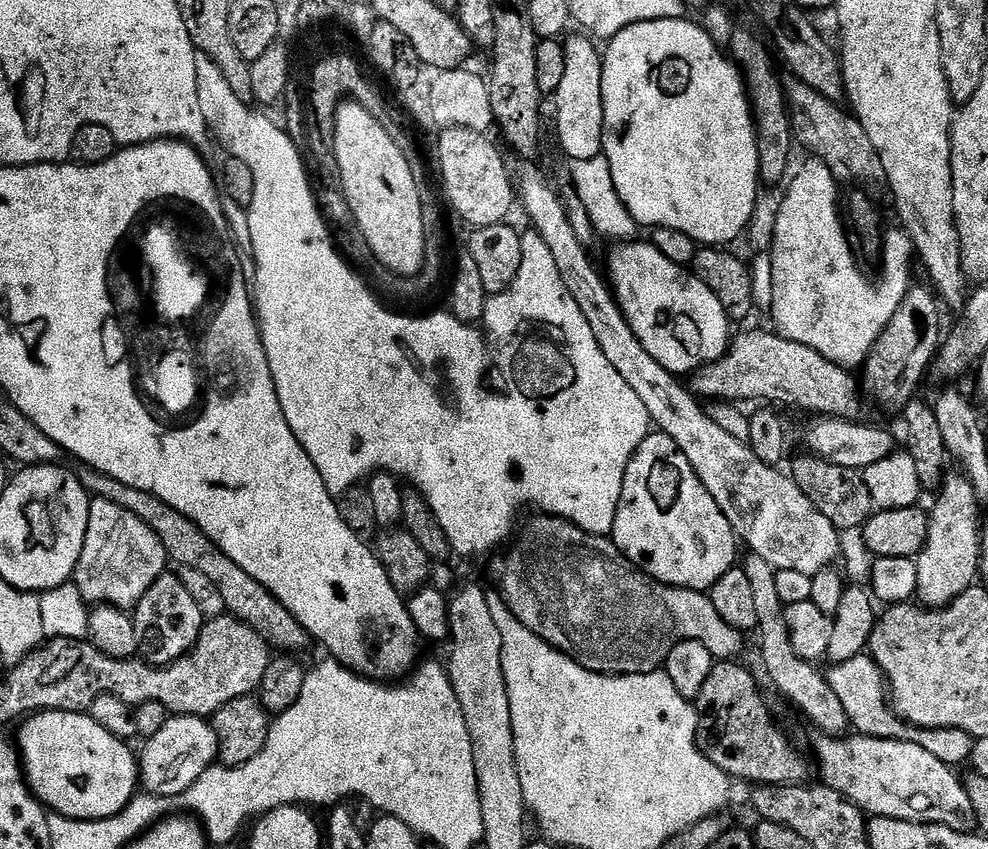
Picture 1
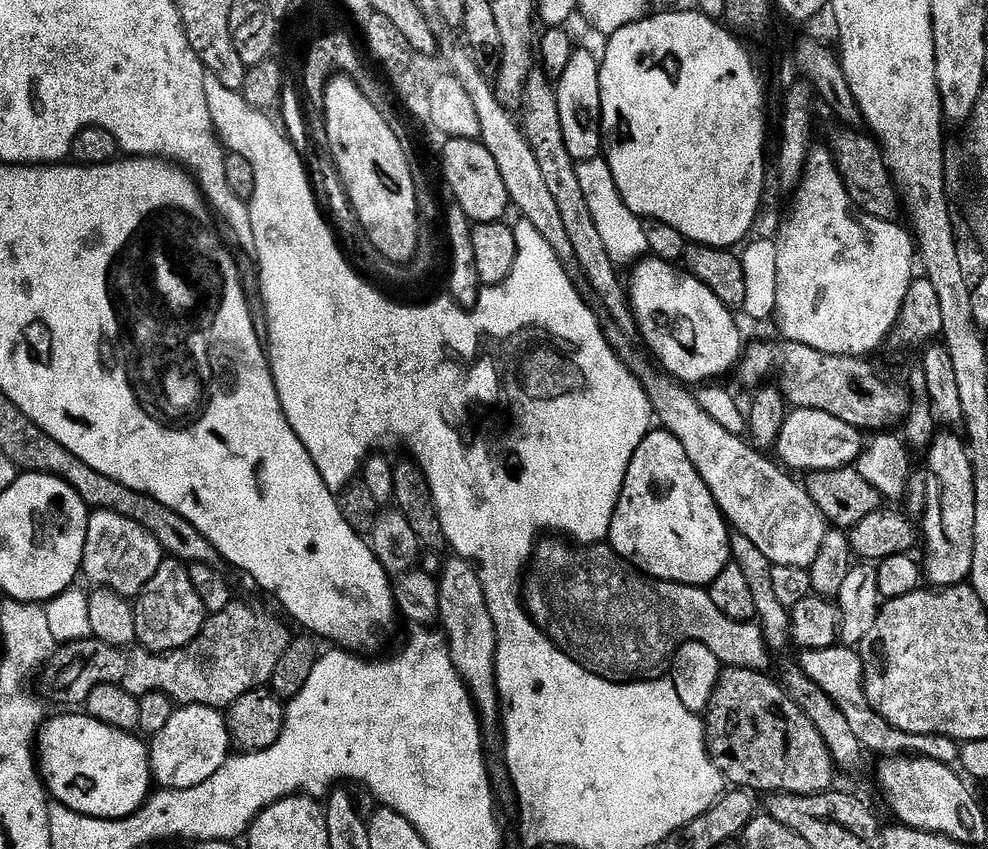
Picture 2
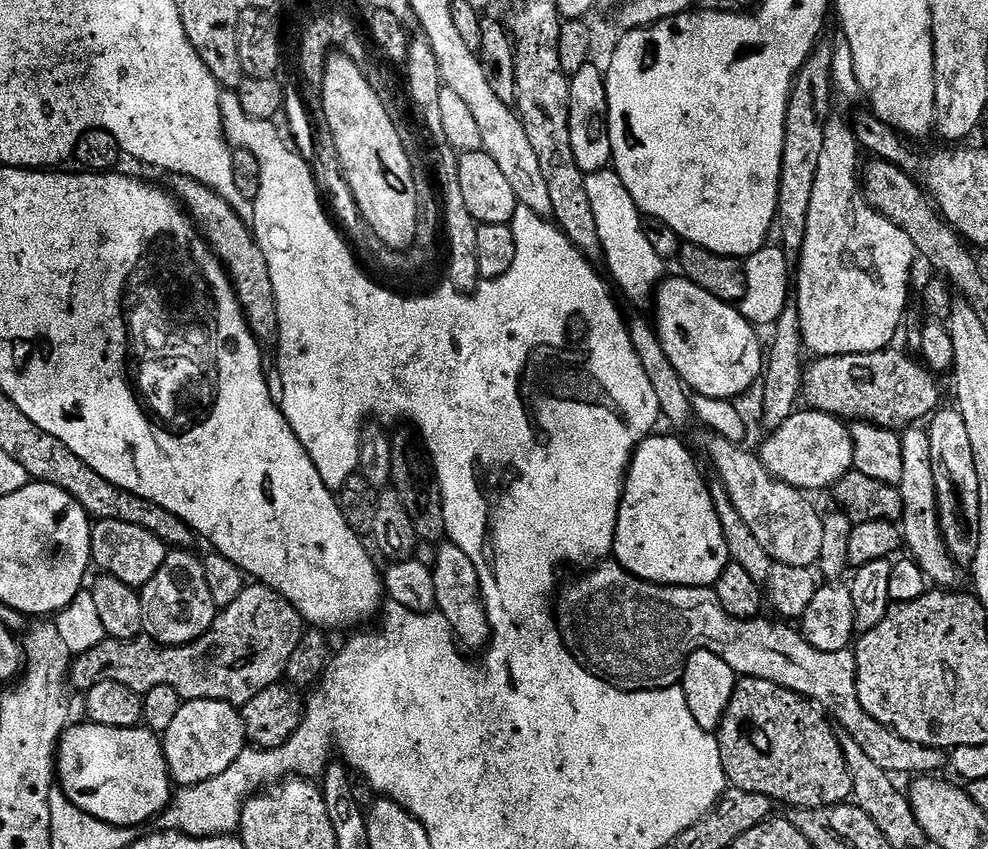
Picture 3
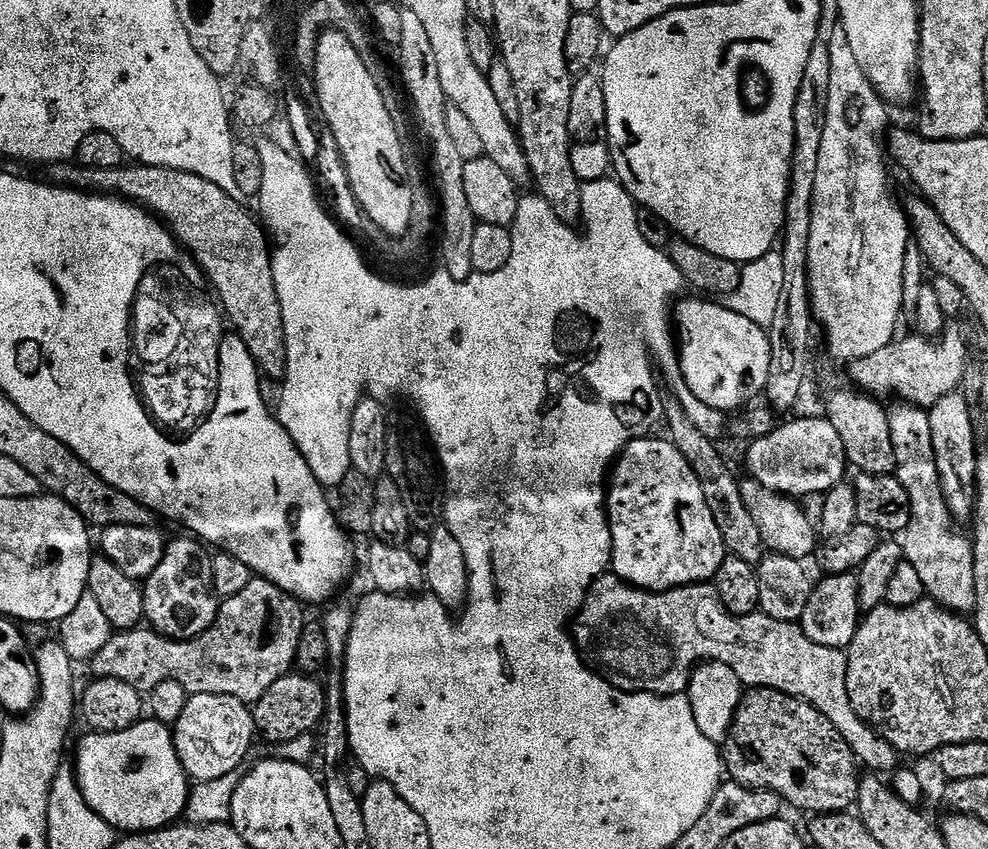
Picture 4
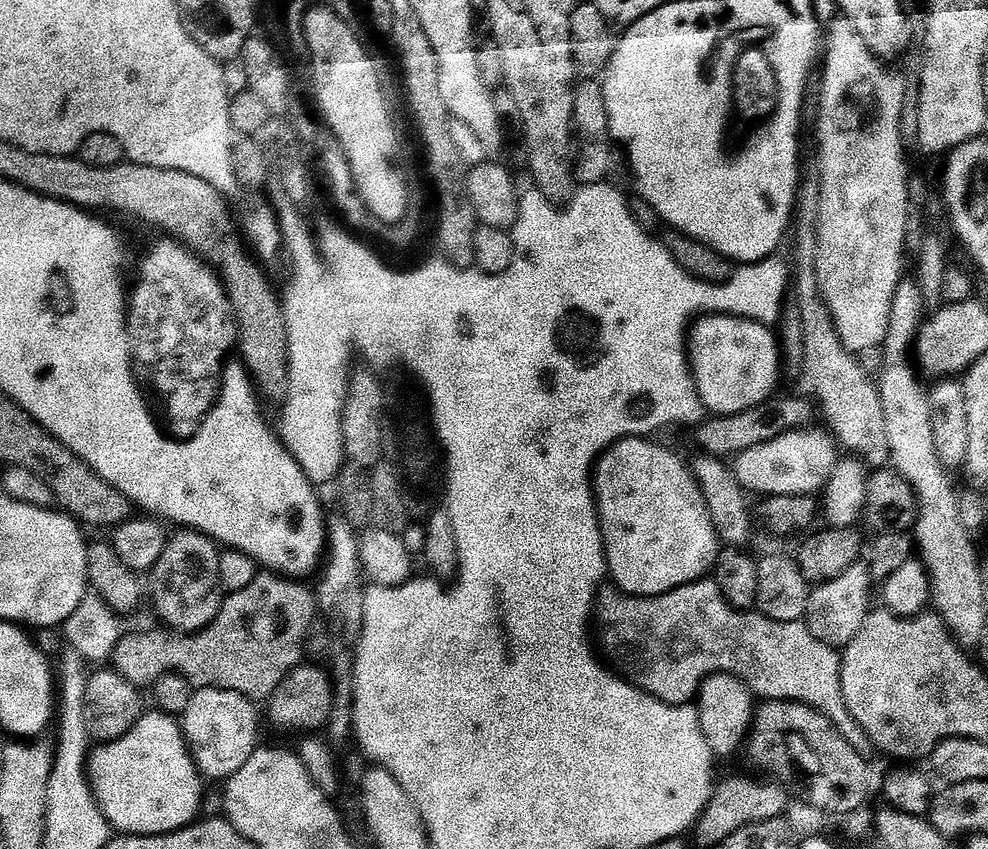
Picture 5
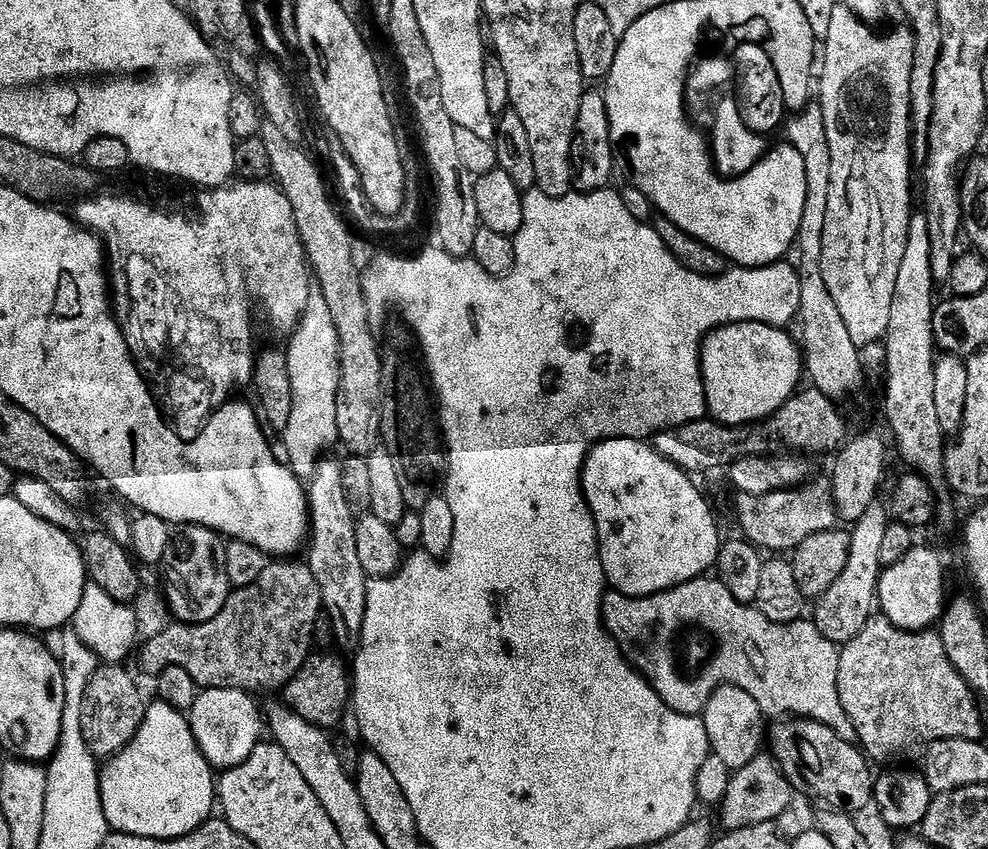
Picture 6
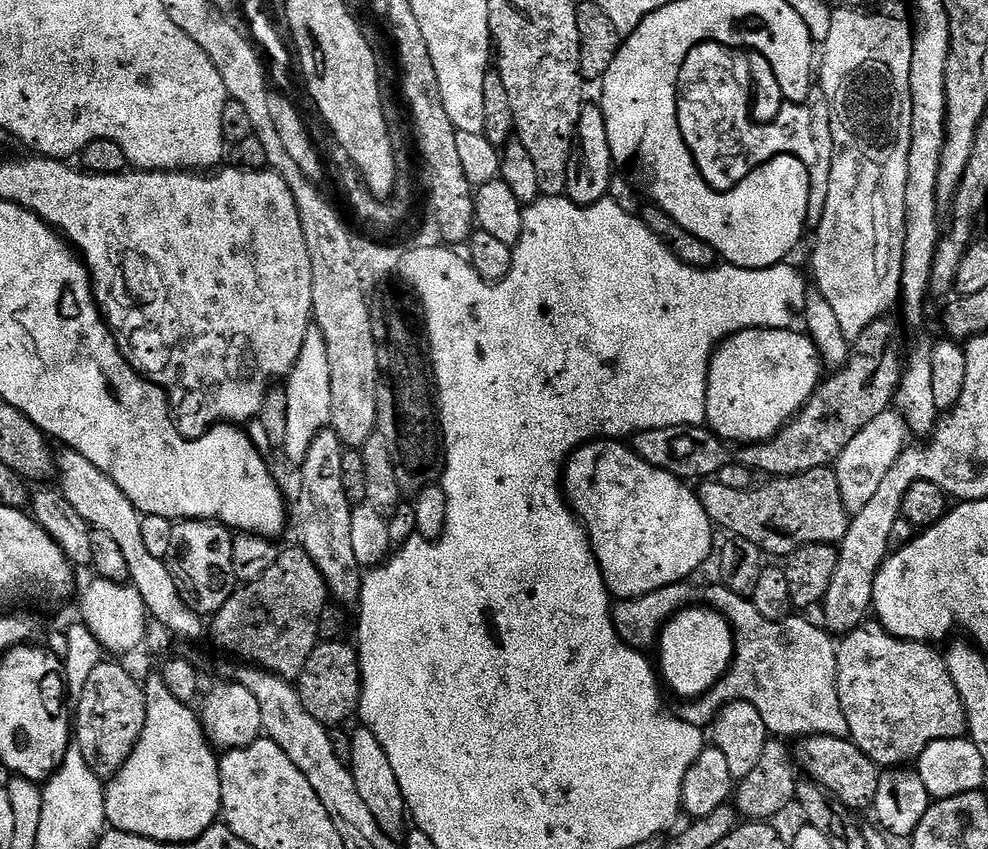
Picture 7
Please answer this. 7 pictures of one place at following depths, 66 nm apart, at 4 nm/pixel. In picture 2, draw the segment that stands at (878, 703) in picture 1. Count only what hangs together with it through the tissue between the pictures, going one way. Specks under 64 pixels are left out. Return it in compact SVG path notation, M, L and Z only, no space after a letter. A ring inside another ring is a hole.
M837 646L814 652L805 651L801 656L804 657L798 664L799 671L806 673L814 682L818 682L818 686L822 686L822 690L826 690L830 698L834 698L838 710L842 710L842 714L846 714L846 718L850 721L850 727L858 737L858 742L862 742L862 746L869 753L877 752L877 757L891 758L903 753L904 743L908 743L907 751L917 757L942 762L948 767L953 767L959 761L961 747L957 741L945 736L910 736L906 740L904 733L890 727L873 710L864 693L864 662L857 649Z

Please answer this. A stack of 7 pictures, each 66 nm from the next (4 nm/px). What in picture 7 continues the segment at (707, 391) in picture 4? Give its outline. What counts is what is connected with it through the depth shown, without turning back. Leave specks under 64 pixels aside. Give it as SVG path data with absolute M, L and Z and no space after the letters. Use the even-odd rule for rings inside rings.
M747 328L729 337L713 353L708 368L707 427L732 446L771 441L808 405L822 383L820 368L820 351L803 331Z

